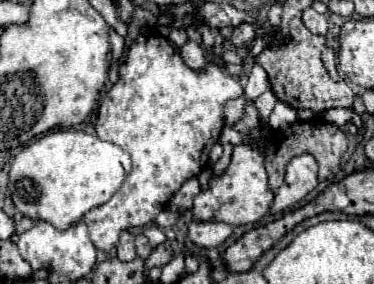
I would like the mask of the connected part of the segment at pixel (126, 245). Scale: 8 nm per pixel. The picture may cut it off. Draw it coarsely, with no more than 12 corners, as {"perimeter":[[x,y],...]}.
{"perimeter":[[121,232],[117,242],[117,258],[134,260],[134,235]]}

